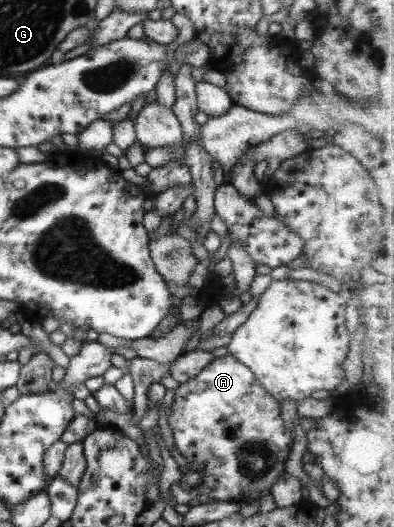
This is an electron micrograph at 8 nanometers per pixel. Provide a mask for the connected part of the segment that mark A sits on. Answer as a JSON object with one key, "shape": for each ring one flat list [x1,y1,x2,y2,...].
{"shape":[[230,354,215,357,197,376,178,383,170,402,167,425,174,437,175,450,189,465,203,464,203,476,194,486,205,501,242,501,246,492,271,489,285,469,292,445,292,433,281,420,280,404,255,380,254,374]]}

